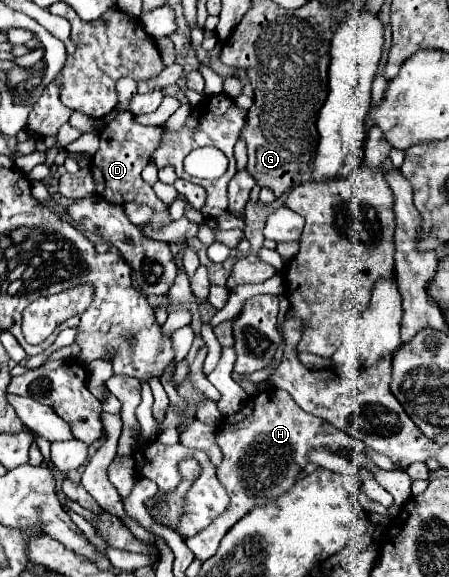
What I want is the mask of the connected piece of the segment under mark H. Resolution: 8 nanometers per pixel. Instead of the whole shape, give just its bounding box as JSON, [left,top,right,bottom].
[186,389,366,561]

